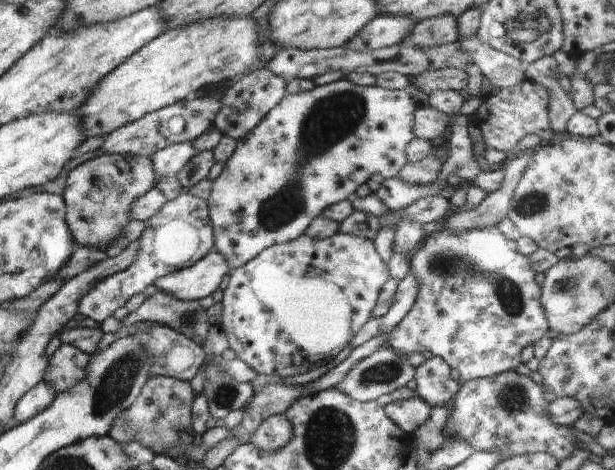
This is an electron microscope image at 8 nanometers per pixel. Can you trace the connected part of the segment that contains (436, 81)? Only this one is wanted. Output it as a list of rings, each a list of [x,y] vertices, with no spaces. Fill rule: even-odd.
[[[426,69],[414,76],[409,77],[410,85],[412,84],[422,90],[426,94],[430,94],[435,90],[445,91],[453,90],[460,92],[467,88],[468,75],[464,69]]]

